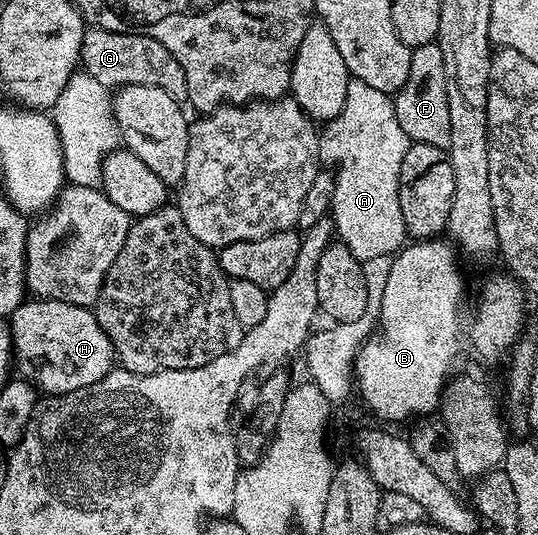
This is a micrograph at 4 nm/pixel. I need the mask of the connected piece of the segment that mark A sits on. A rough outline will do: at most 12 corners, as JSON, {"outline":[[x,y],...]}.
{"outline":[[351,78],[322,127],[334,233],[370,264],[409,238],[392,95]]}

